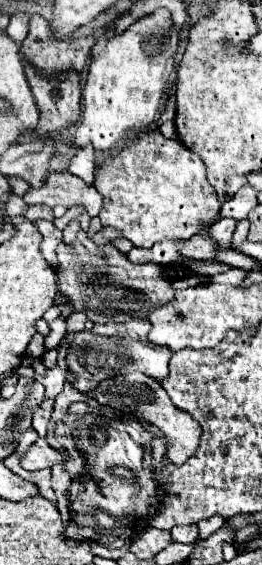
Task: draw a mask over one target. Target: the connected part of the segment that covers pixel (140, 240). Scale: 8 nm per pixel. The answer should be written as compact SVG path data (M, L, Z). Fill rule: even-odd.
M159 128L139 134L115 156L105 158L95 170L93 186L103 196L101 224L119 230L135 248L151 248L165 238L191 238L205 222L219 220L221 202L207 182L201 158L181 142L165 138ZM121 152L139 152L141 156L133 164L125 164Z

